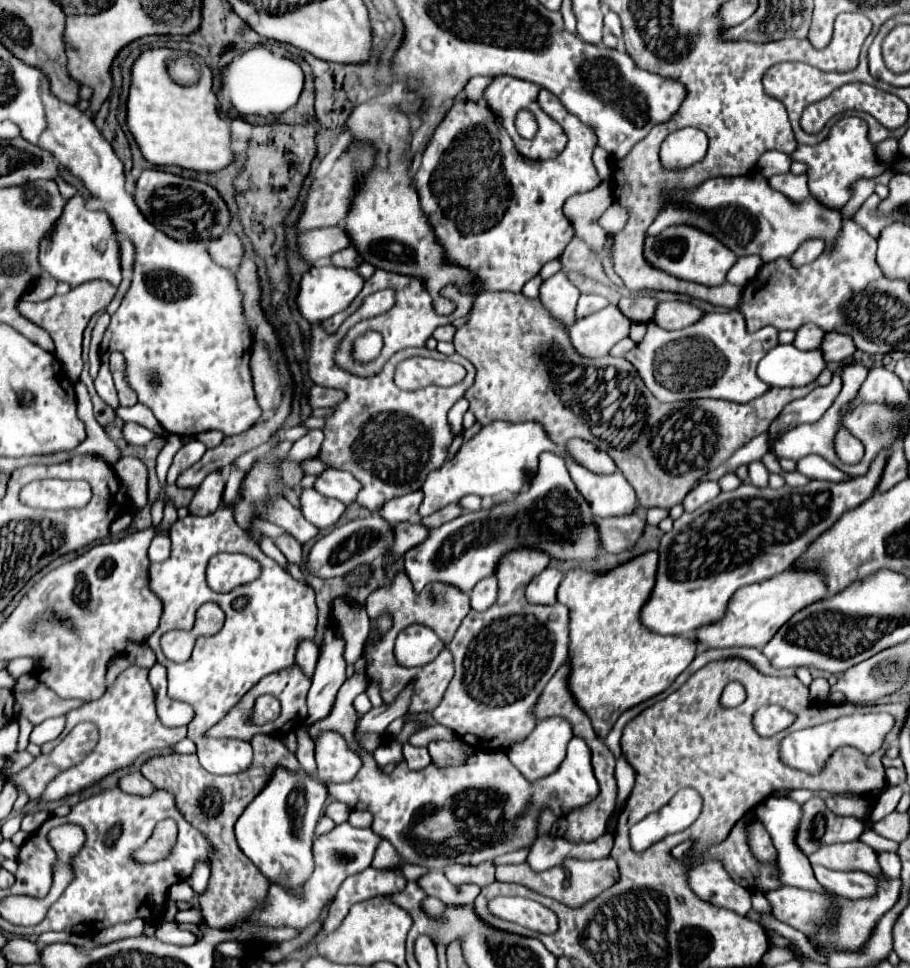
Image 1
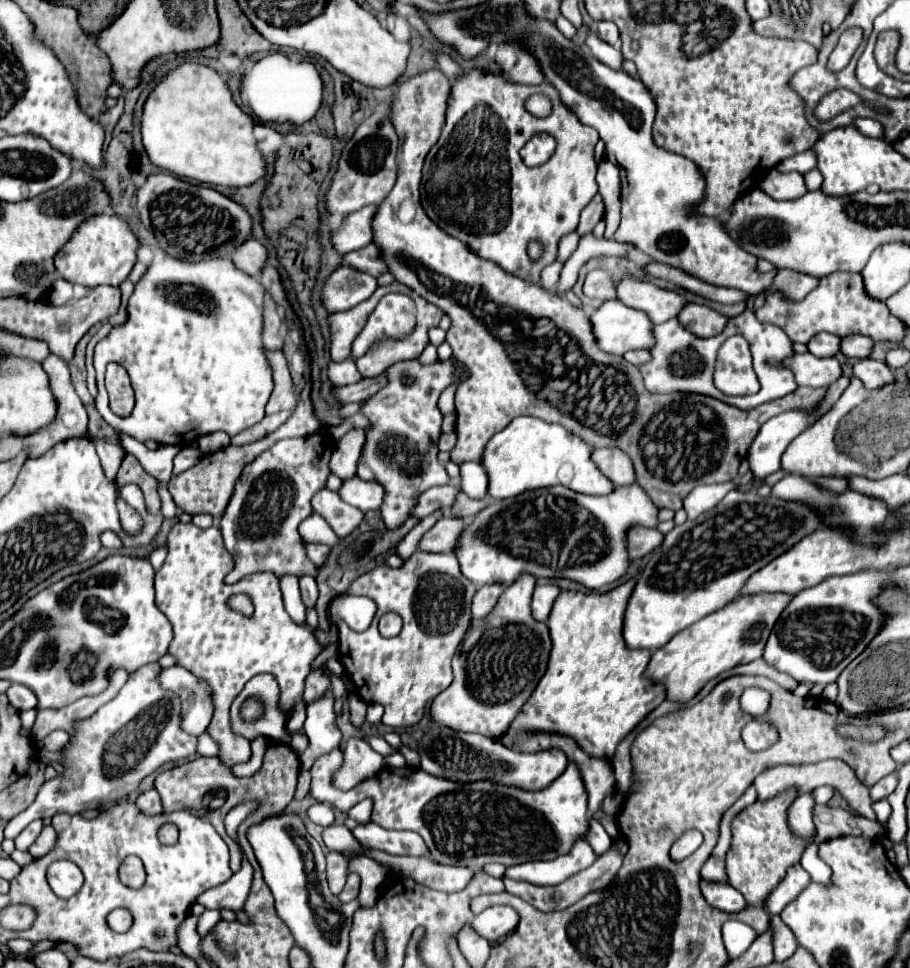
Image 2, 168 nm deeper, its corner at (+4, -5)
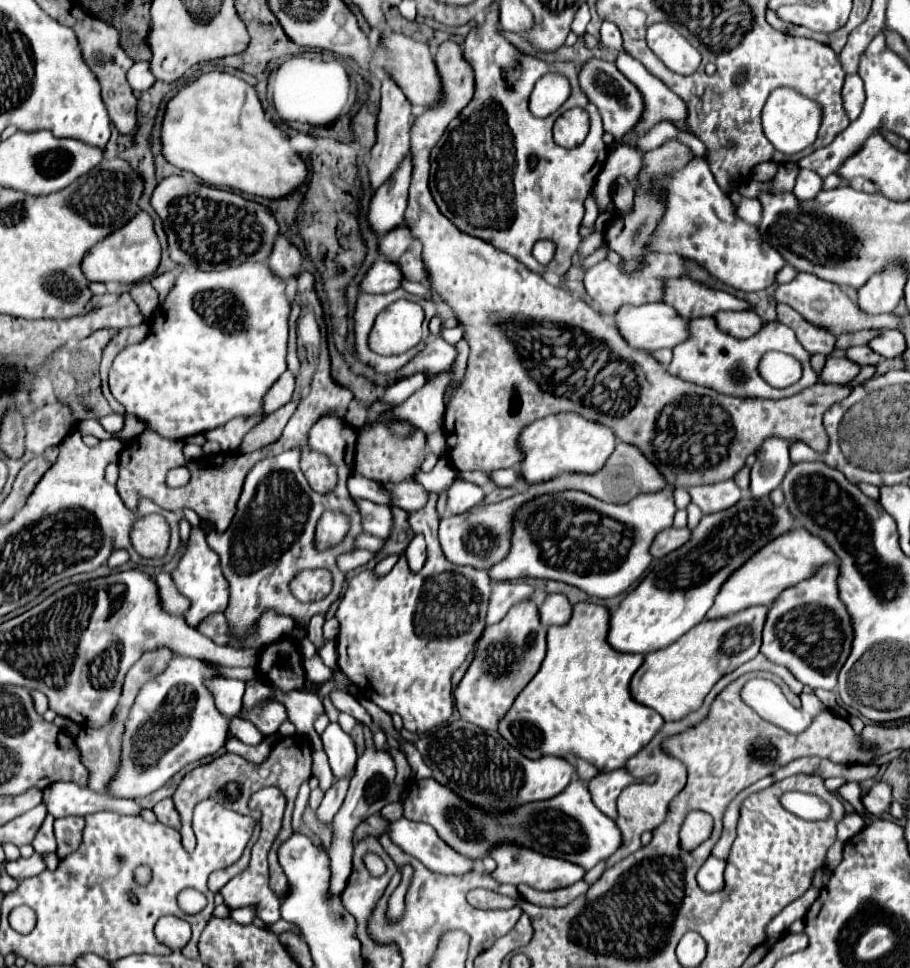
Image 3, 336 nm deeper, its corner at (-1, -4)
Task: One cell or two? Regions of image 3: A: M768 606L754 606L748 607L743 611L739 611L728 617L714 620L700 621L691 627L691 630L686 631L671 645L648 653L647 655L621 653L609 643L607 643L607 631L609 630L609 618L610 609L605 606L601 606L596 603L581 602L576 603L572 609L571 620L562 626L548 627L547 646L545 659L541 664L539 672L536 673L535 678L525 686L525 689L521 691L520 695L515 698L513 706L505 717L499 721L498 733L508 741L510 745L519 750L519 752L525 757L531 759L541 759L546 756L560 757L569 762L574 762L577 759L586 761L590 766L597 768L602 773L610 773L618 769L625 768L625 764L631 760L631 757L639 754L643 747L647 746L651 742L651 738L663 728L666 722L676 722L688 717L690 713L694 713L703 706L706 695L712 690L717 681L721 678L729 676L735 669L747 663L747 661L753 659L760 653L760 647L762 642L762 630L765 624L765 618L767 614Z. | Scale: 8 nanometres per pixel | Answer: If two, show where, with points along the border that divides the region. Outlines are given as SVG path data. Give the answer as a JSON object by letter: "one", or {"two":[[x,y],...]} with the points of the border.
{"A":{"two":[[644,656],[629,681],[630,695],[641,704],[650,706],[665,722]]}}

